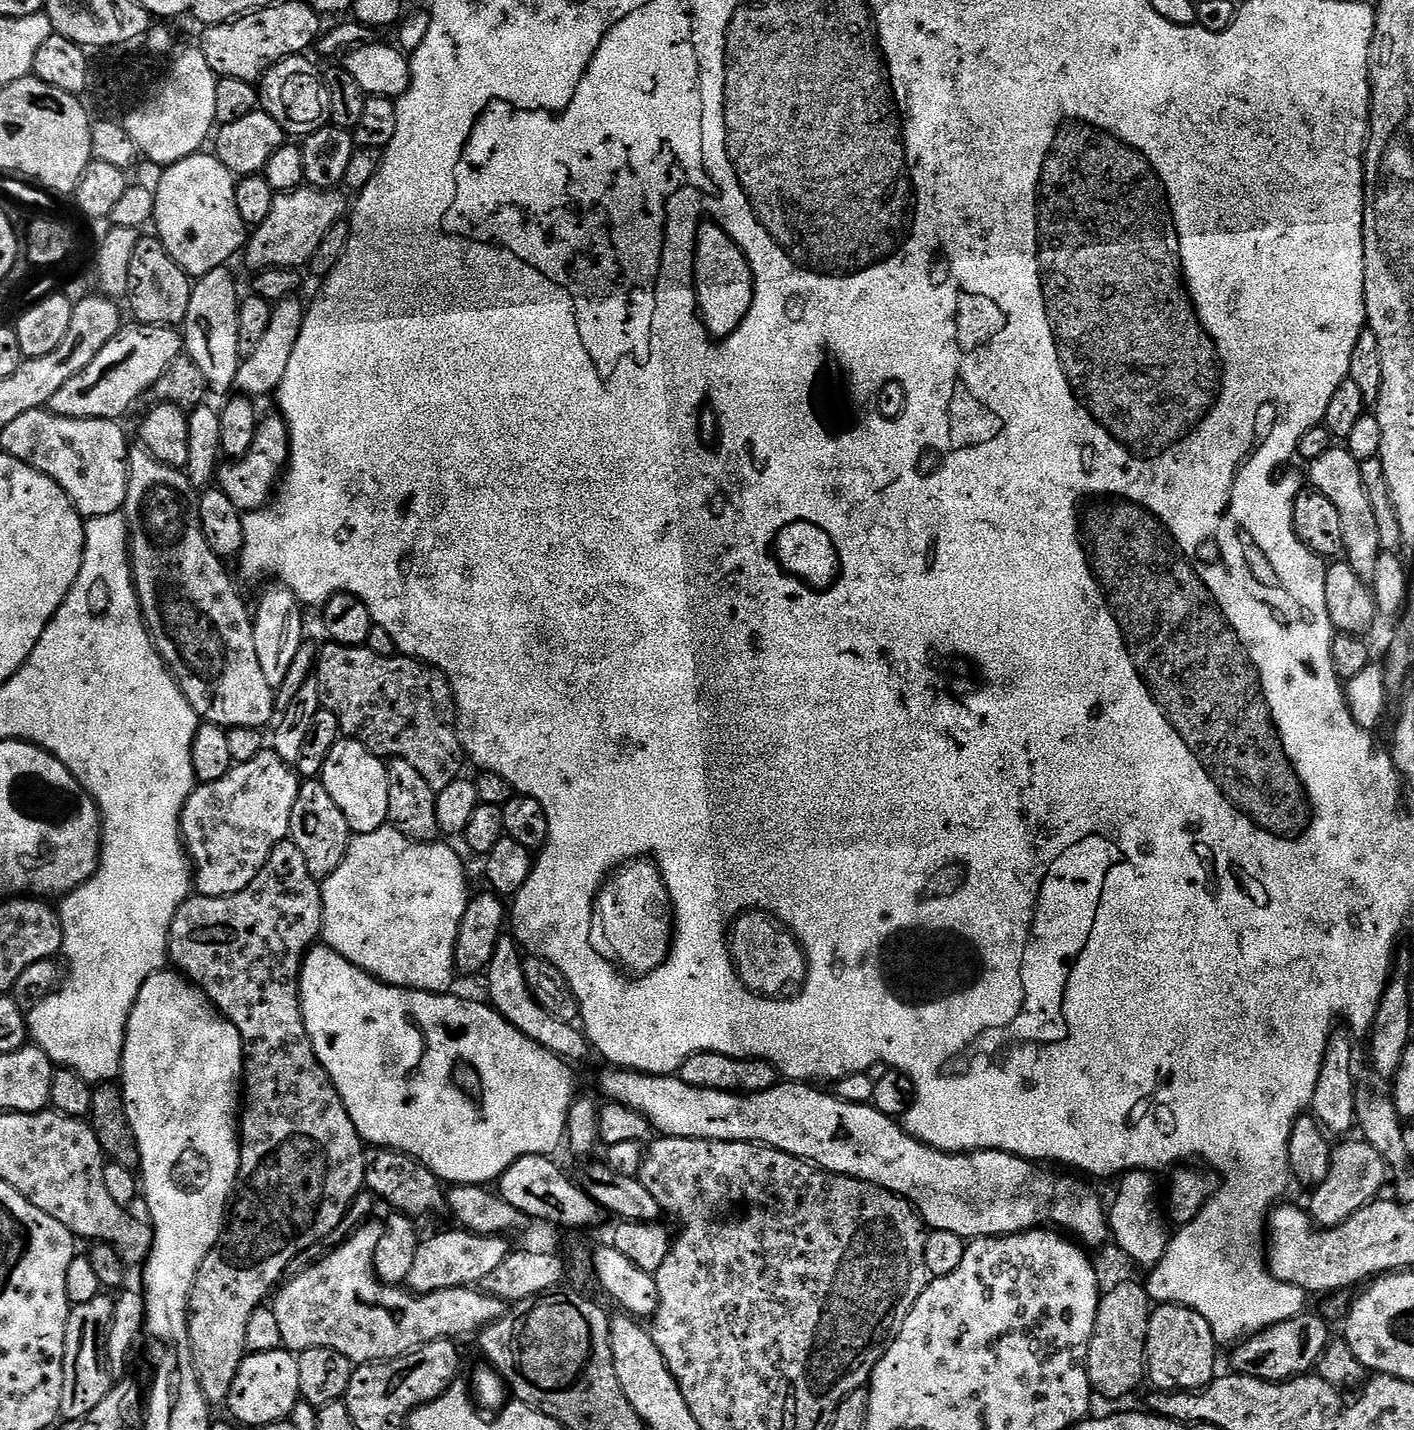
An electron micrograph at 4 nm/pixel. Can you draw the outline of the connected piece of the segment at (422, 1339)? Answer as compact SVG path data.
M368 1218L357 1228L360 1229L349 1240L342 1241L329 1256L322 1257L313 1268L298 1273L292 1281L289 1279L275 1293L276 1304L273 1303L271 1309L278 1318L278 1327L282 1329L282 1345L287 1351L299 1354L306 1350L325 1348L346 1354L346 1358L356 1366L378 1364L382 1360L393 1360L407 1352L414 1352L435 1340L452 1340L467 1332L479 1333L481 1328L503 1317L505 1301L472 1286L413 1294L395 1284L384 1284L376 1277L374 1270L374 1250L378 1250L378 1242L382 1239L383 1223L379 1219Z

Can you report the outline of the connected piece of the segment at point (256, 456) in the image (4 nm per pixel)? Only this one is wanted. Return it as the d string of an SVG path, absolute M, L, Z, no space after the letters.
M273 414L259 421L256 426L256 437L246 455L221 463L215 483L220 491L238 506L240 513L254 512L265 507L273 499L278 488L278 481L288 467L288 423L283 416Z

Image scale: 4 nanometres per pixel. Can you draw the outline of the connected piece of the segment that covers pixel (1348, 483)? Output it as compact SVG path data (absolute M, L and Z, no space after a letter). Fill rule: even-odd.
M1333 446L1322 454L1322 458L1311 461L1307 468L1308 476L1312 479L1311 487L1326 494L1326 498L1330 498L1330 503L1338 509L1338 514L1342 514L1344 556L1348 564L1354 566L1354 574L1358 574L1358 578L1370 582L1374 578L1374 566L1378 566L1382 549L1378 542L1378 522L1374 519L1366 486L1362 486L1360 461L1348 453L1347 447Z

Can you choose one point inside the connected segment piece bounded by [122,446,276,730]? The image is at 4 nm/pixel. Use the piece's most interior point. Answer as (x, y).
(197, 621)

